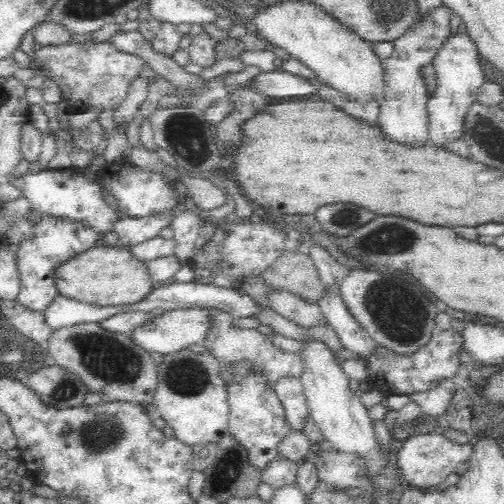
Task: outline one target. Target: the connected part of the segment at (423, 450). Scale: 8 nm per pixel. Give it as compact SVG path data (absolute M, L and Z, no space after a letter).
M439 428L432 433L412 435L406 439L398 452L398 466L402 470L401 478L406 485L431 490L446 480L450 474L454 474L458 464L468 462L470 453L470 443L459 444L450 439L448 430Z

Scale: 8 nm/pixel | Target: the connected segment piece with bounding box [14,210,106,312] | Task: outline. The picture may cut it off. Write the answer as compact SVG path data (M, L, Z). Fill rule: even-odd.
M33 210L30 219L30 236L20 240L15 246L14 260L19 276L17 301L32 310L43 312L45 306L58 296L56 272L69 260L80 256L82 252L101 246L106 232L92 227L84 219L70 216L58 216L46 211Z

